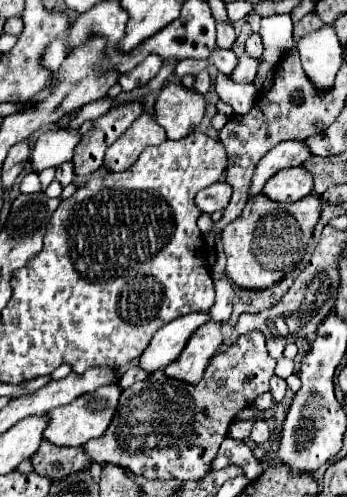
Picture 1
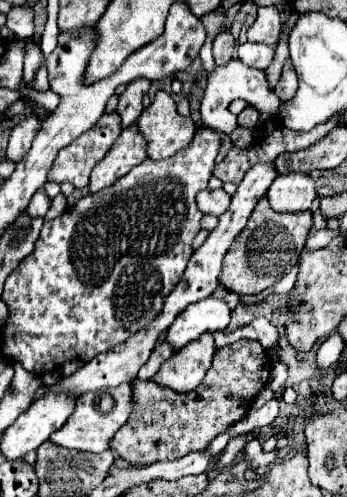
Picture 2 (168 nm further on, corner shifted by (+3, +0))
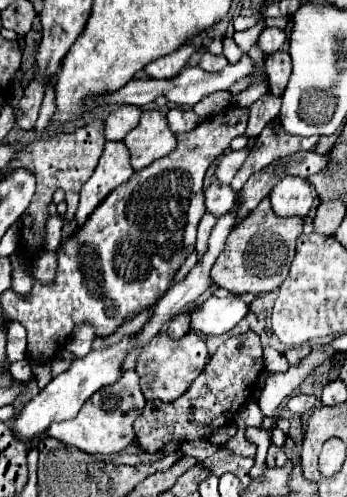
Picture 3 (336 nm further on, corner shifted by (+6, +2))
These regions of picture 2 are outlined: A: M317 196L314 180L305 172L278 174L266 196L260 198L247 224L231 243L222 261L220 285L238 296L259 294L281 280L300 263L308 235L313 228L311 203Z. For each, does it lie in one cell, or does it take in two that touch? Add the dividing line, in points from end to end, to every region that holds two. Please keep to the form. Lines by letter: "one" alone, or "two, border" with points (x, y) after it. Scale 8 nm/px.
A: two, border (266, 196), (269, 205), (275, 211), (309, 211)

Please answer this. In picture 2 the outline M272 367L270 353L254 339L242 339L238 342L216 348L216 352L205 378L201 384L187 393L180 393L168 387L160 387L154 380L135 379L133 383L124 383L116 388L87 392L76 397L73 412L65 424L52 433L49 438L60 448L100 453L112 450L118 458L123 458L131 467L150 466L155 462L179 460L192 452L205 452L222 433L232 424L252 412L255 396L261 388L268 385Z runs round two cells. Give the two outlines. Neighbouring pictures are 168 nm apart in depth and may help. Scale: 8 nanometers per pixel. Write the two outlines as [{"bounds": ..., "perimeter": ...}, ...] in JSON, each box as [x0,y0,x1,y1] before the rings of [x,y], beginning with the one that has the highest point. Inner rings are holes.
[{"bounds":[109,339,272,467],"perimeter":[[[242,339],[238,342],[216,348],[216,352],[205,378],[201,384],[187,393],[180,393],[168,387],[160,387],[154,380],[135,379],[132,383],[132,411],[129,419],[110,440],[109,449],[118,458],[123,458],[131,467],[150,466],[155,462],[179,460],[192,452],[205,452],[222,433],[232,424],[252,412],[255,396],[261,388],[268,385],[272,367],[270,353],[254,339]]]},{"bounds":[49,383,132,453],"perimeter":[[[124,383],[116,388],[87,392],[76,397],[73,412],[65,424],[49,438],[60,448],[100,453],[109,449],[110,440],[127,422],[132,411],[132,383]]]}]

